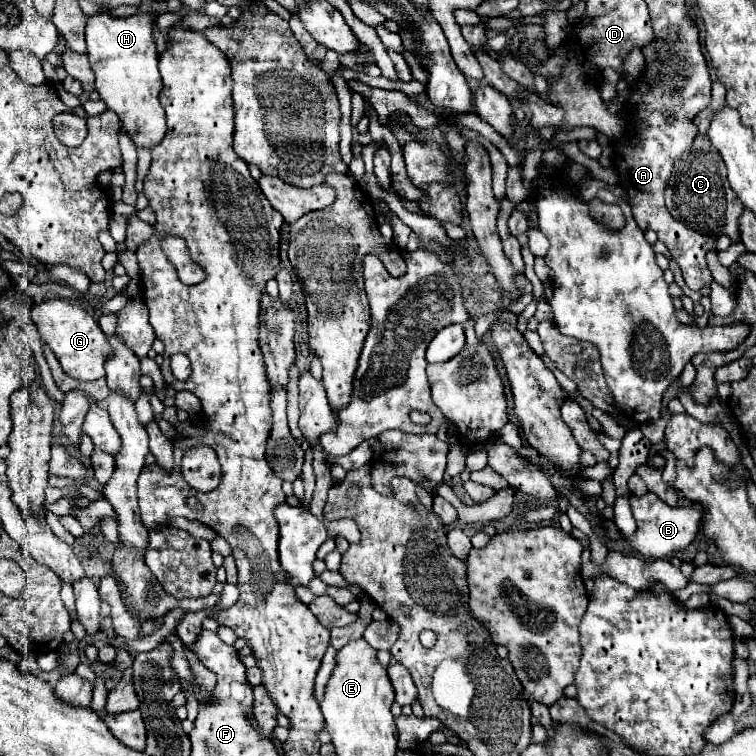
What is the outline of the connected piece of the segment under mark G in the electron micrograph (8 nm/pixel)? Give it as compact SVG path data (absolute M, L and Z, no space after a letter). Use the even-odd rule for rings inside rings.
M53 297L45 299L39 305L33 305L31 317L39 329L41 339L51 347L51 351L55 353L63 371L69 377L81 381L95 381L105 375L103 363L105 363L105 353L109 353L109 345L105 345L105 333L101 331L99 323L87 309L83 309L77 303Z

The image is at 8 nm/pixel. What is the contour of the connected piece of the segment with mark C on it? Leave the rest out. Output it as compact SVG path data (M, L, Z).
M695 137L691 151L675 161L665 203L675 219L681 219L697 233L709 237L727 235L733 243L741 241L739 217L745 207L741 201L737 201L737 195L733 197L733 189L729 189L729 181L725 177L725 163L721 161L721 155L709 145L709 137Z

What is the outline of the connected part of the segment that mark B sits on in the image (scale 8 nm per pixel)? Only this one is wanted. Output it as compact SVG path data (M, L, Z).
M645 493L643 497L631 495L629 497L631 503L631 511L633 517L637 521L637 537L633 537L631 547L637 549L643 557L671 557L675 553L685 551L697 537L699 533L699 525L701 525L701 517L703 517L703 509L701 505L677 505L677 507L669 507L667 503L663 503L655 493Z

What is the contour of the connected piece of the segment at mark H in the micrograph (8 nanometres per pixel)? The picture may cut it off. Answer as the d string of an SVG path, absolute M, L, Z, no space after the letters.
M99 5L99 11L89 15L85 25L87 55L95 73L95 87L107 109L119 115L121 127L131 135L137 147L153 147L165 135L165 111L159 103L163 83L157 69L159 53L153 41L153 23L155 13L115 17L107 5Z

